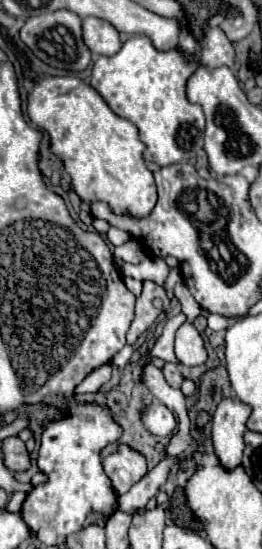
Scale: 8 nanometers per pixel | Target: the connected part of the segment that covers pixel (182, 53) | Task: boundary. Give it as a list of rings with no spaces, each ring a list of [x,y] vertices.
[[[182,28],[180,30],[180,48],[160,52],[154,48],[148,36],[132,36],[124,42],[122,50],[114,56],[100,56],[92,68],[92,88],[106,100],[110,110],[122,118],[128,118],[136,124],[140,140],[146,144],[144,160],[156,162],[158,166],[168,166],[176,162],[188,162],[204,146],[204,112],[198,104],[190,104],[186,98],[186,82],[196,72],[200,64],[200,48],[196,48],[194,36]]]

